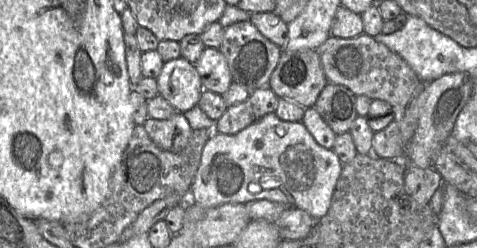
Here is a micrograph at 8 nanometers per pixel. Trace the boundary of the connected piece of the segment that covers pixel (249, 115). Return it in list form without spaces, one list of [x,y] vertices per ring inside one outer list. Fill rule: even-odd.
[[[269,87],[257,89],[246,101],[228,107],[215,122],[214,132],[234,135],[265,115],[274,113],[278,100]]]

